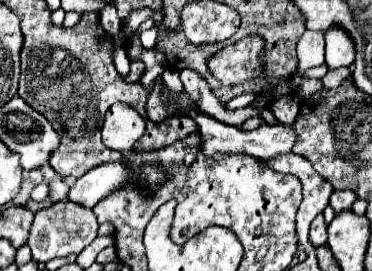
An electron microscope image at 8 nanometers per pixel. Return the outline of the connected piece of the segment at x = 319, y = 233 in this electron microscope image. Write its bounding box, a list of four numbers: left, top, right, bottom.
[310,213,328,247]

